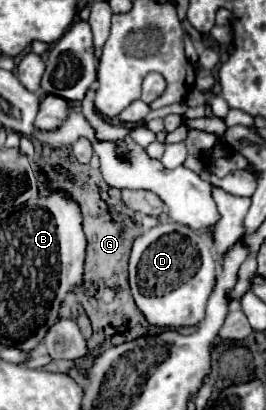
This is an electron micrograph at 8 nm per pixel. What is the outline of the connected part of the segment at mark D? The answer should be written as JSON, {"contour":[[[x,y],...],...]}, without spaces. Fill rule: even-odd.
{"contour":[[[162,223],[134,241],[130,287],[138,309],[156,327],[192,327],[204,321],[206,303],[216,285],[216,261],[208,239],[182,223]]]}

